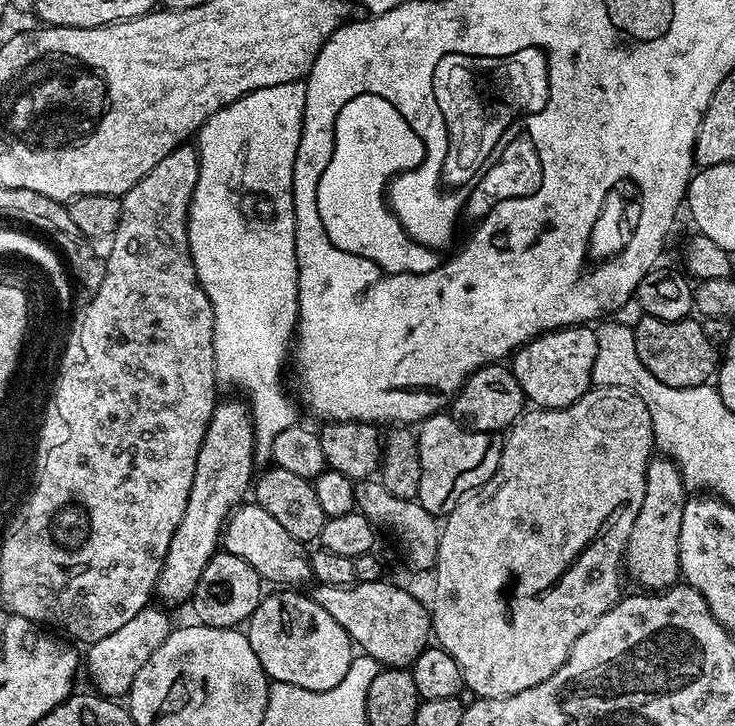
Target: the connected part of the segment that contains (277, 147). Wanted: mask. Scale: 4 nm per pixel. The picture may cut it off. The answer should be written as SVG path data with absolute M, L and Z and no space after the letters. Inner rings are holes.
M301 81L286 82L282 86L270 86L262 90L247 92L234 102L230 102L222 110L212 115L198 133L198 151L200 154L200 169L198 182L192 191L192 201L188 204L188 245L194 262L194 270L206 298L210 298L210 306L214 314L214 362L216 363L216 378L221 385L229 384L237 388L248 405L252 414L252 429L256 439L254 460L257 465L264 466L272 460L272 447L275 436L298 424L296 408L298 404L284 393L280 385L280 375L284 372L284 359L289 359L290 345L294 340L296 322L300 315L298 310L298 266L296 265L296 215L294 214L294 198L292 197L292 171L296 161L296 151L300 145L300 135L304 129L304 107L306 106L306 87Z

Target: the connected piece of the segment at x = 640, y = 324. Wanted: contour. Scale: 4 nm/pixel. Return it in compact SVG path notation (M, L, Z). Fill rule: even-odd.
M645 315L636 323L634 343L642 366L646 366L658 382L666 382L666 386L693 388L708 384L718 368L717 349L706 338L703 323L696 318L666 322Z

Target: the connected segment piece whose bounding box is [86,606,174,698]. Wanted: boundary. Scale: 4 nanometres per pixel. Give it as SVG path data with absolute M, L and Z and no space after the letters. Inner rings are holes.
M149 606L138 610L130 622L126 622L114 634L106 634L106 638L98 638L98 642L87 645L88 651L88 676L97 693L109 698L124 698L132 690L134 678L138 678L138 670L150 662L154 650L166 642L168 635L172 633L174 621L164 612L160 606Z

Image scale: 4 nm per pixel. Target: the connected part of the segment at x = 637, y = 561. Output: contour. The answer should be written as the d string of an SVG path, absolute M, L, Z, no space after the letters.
M667 458L649 460L644 501L640 508L635 509L632 528L627 529L626 572L644 587L641 589L663 590L677 583L680 576L680 531L685 499L686 485L680 477L676 461Z

